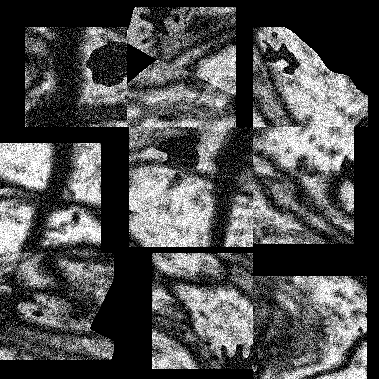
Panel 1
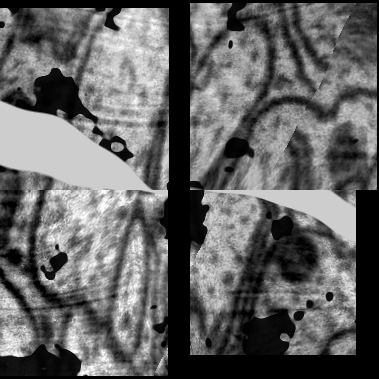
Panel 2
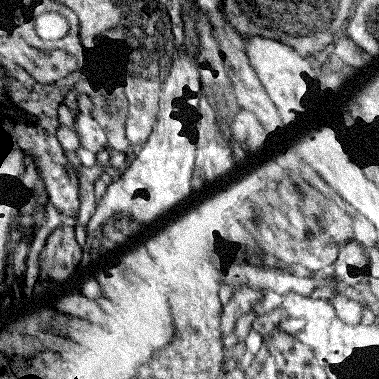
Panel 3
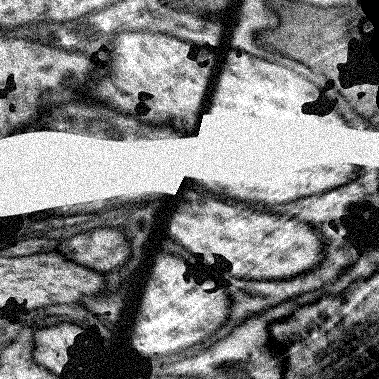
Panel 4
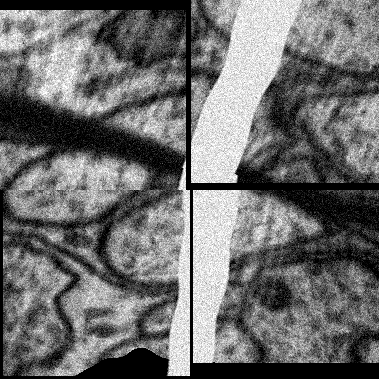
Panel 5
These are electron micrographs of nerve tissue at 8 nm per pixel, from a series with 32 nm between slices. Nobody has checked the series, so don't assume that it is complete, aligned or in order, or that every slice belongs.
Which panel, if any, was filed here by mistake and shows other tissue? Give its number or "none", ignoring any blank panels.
3

